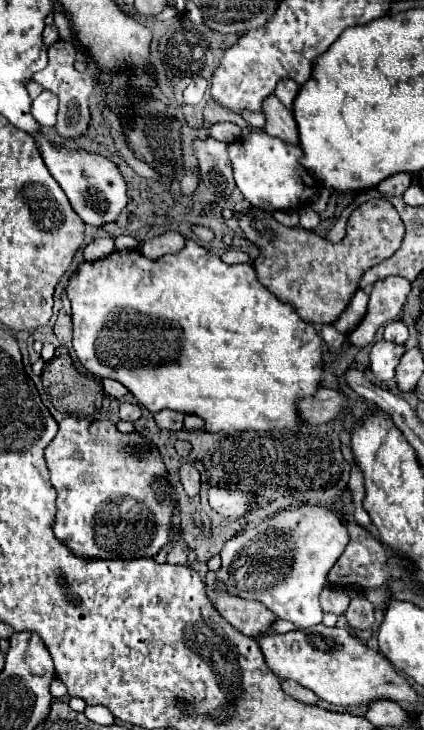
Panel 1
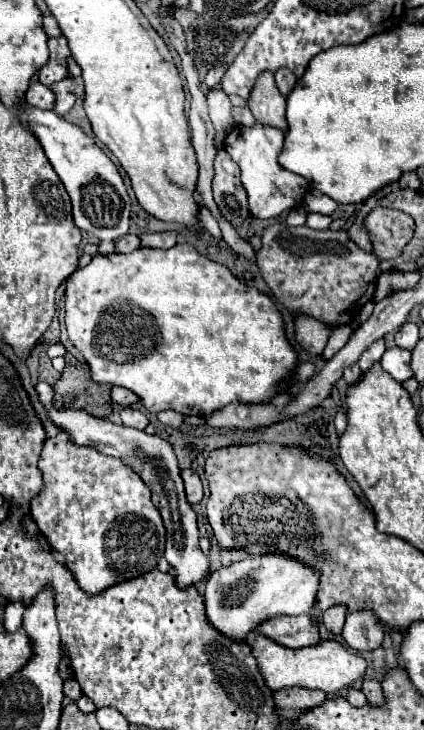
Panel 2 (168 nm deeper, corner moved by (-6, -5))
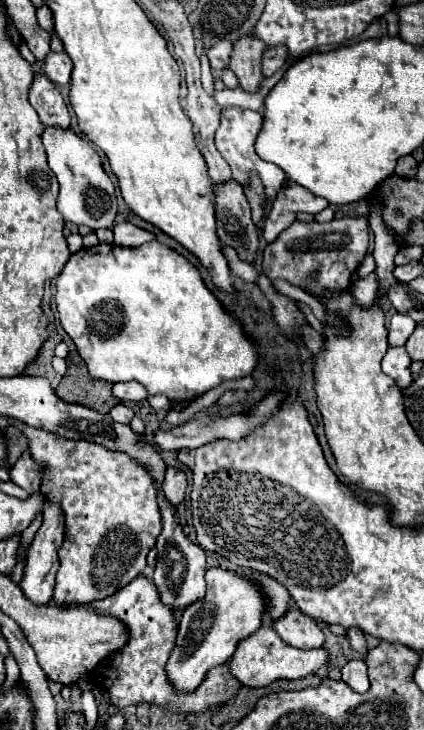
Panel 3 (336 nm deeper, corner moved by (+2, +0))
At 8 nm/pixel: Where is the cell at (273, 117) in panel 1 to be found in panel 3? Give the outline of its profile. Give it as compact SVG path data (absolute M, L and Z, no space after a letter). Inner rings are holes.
M252 36L240 38L234 44L228 68L238 76L240 86L246 92L258 92L260 90L260 84L264 80L264 74L262 74L264 50L266 50L266 46Z

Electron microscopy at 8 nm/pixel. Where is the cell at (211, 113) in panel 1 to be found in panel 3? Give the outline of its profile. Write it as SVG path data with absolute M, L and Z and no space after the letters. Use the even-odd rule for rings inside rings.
M202 54L200 60L202 60L202 88L204 88L208 94L212 94L212 92L214 92L214 78L212 78L212 72L210 72L206 54Z

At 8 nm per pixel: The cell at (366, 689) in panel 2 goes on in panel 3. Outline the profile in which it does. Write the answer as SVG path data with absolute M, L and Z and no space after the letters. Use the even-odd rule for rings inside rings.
M350 660L342 668L342 680L356 692L366 692L370 688L368 684L368 668L364 660Z

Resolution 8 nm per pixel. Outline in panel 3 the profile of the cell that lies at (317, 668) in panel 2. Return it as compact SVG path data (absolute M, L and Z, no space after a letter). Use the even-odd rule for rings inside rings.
M262 624L252 636L248 636L246 640L242 640L242 644L238 644L230 664L232 664L232 676L236 676L244 686L262 688L280 678L296 680L308 674L316 674L322 666L330 664L330 652L326 648L314 648L314 650L292 648L280 640L280 636L270 628L270 624Z

